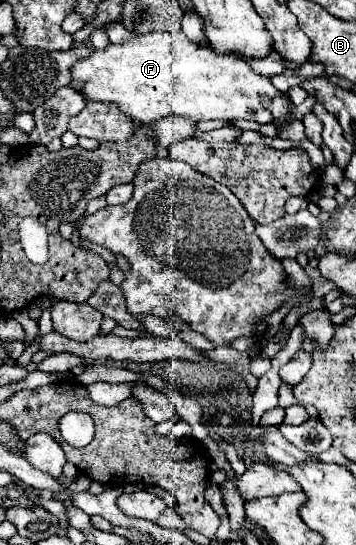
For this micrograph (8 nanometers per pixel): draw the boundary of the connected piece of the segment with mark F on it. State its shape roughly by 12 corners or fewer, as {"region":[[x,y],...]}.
{"region":[[183,32],[73,66],[91,100],[151,126],[271,124],[287,98],[243,56]]}

